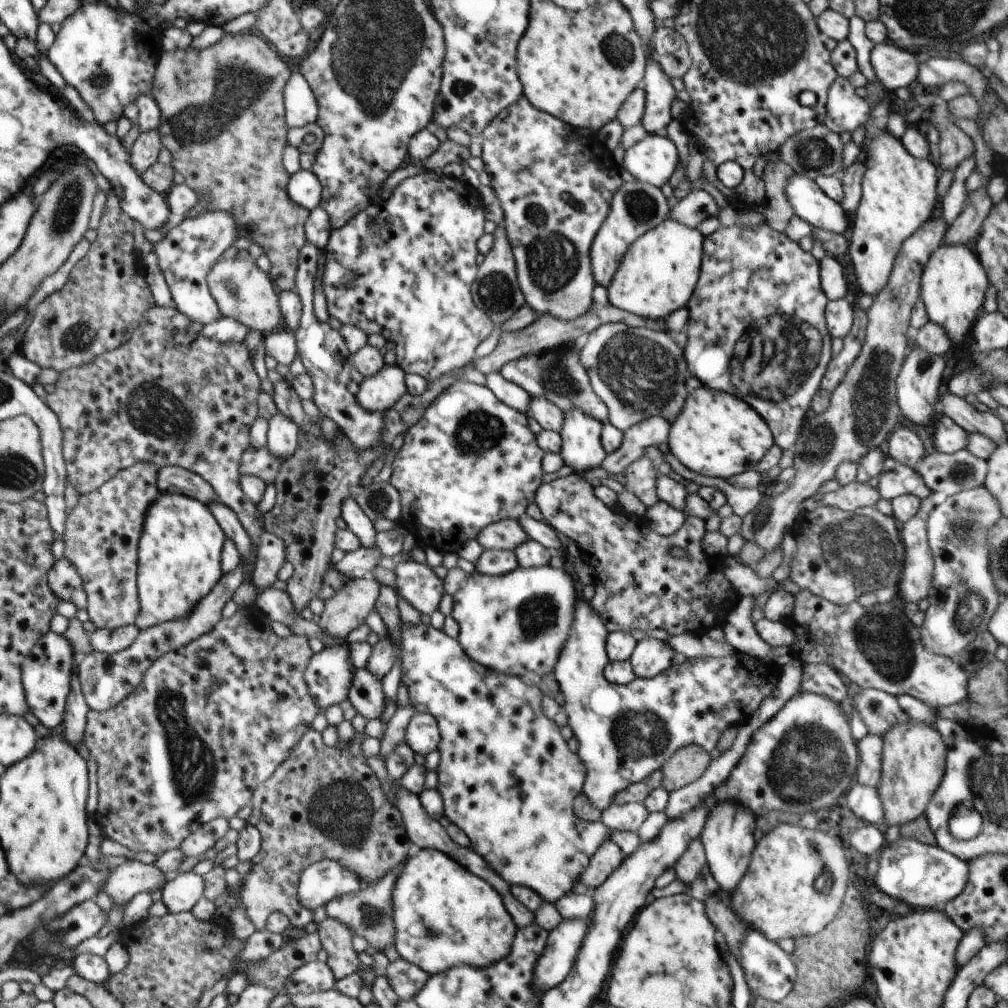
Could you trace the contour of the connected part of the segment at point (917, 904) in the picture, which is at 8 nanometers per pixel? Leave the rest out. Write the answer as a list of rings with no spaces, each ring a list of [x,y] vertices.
[[[900,838],[895,843],[886,844],[875,857],[879,864],[876,889],[892,899],[906,902],[911,909],[940,909],[962,894],[968,882],[969,866],[966,861],[961,861],[938,846],[914,839]]]

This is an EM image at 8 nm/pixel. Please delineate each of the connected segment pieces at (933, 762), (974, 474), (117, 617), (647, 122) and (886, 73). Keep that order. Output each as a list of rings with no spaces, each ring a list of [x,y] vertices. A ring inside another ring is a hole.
[[[897,723],[883,736],[882,770],[877,791],[883,806],[883,827],[902,826],[925,814],[945,773],[947,746],[930,724]]]
[[[962,449],[952,454],[934,452],[923,457],[918,468],[918,474],[931,492],[942,492],[947,496],[958,494],[960,491],[982,487],[987,475],[987,461],[971,454],[968,449]]]
[[[141,462],[122,470],[100,489],[79,496],[78,504],[67,511],[64,557],[75,564],[75,569],[83,578],[87,594],[89,619],[97,629],[115,629],[135,624],[142,607],[138,591],[138,545],[143,534],[143,524],[150,505],[160,496],[157,487],[159,467],[154,463]]]
[[[654,53],[646,54],[645,78],[645,111],[641,123],[650,134],[661,134],[662,128],[666,129],[673,120],[670,115],[670,106],[676,98],[676,90],[657,60]]]
[[[892,42],[878,43],[871,52],[871,65],[875,68],[875,73],[878,80],[887,88],[891,95],[894,94],[895,90],[899,88],[907,88],[910,83],[917,81],[917,74],[919,71],[919,63],[914,53],[907,51],[906,49],[897,47]]]

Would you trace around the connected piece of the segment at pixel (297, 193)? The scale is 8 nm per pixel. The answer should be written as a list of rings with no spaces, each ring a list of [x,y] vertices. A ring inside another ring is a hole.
[[[300,169],[290,175],[287,184],[288,196],[298,206],[304,207],[309,211],[314,210],[322,200],[322,185],[318,177],[310,170]]]

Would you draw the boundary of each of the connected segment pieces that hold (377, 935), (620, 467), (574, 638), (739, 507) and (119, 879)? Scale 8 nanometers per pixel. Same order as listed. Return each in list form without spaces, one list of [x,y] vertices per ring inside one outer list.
[[[403,864],[388,871],[379,881],[371,885],[364,884],[358,892],[343,894],[334,897],[325,904],[327,916],[343,922],[355,936],[366,938],[370,946],[377,951],[384,951],[387,946],[395,944],[395,924],[393,921],[393,890],[396,879],[399,877]]]
[[[662,417],[645,418],[623,432],[622,444],[606,455],[601,466],[610,474],[620,474],[636,460],[645,456],[645,450],[650,447],[662,446],[669,439],[670,422]]]
[[[577,600],[569,637],[553,670],[564,694],[563,708],[568,716],[567,725],[578,740],[576,754],[585,768],[583,793],[601,811],[612,804],[612,799],[621,790],[661,769],[678,749],[698,745],[706,752],[712,752],[713,748],[718,747],[724,730],[745,725],[750,720],[760,703],[774,692],[781,677],[781,668],[776,663],[736,652],[731,657],[688,657],[682,664],[672,665],[654,678],[635,677],[627,685],[612,684],[603,675],[609,661],[606,643],[610,631],[605,625],[590,602]]]
[[[663,454],[662,460],[671,465],[671,469],[686,480],[693,481],[699,486],[718,487],[726,495],[727,503],[733,508],[733,513],[738,516],[746,516],[760,504],[760,491],[758,489],[739,489],[734,488],[724,478],[714,476],[704,476],[686,468],[684,464],[674,456],[674,454]]]
[[[128,861],[109,870],[103,890],[116,904],[127,904],[138,893],[160,892],[168,882],[164,873],[154,864]]]

